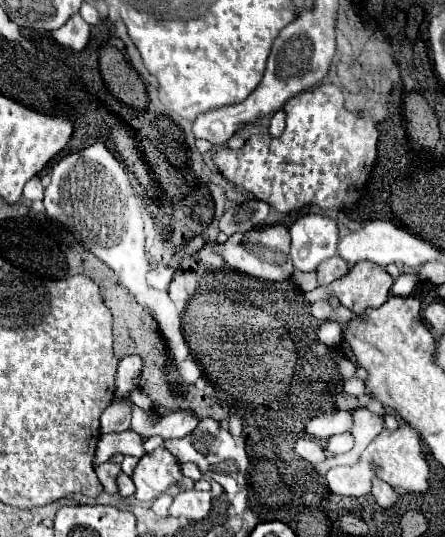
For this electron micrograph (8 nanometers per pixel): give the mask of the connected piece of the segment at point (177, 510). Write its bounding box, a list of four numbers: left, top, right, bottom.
[169,491,211,521]

